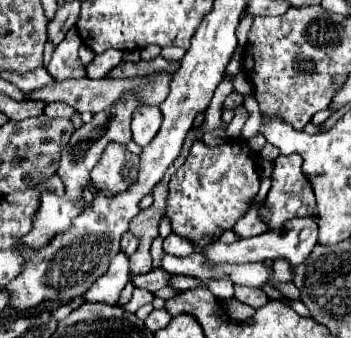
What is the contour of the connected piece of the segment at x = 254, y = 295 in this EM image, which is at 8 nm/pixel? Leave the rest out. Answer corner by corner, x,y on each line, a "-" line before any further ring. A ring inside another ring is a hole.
234,287
236,291
236,299
254,307
254,309
260,309
262,305
266,305
270,299
266,297
266,293
262,289
250,289
250,287

